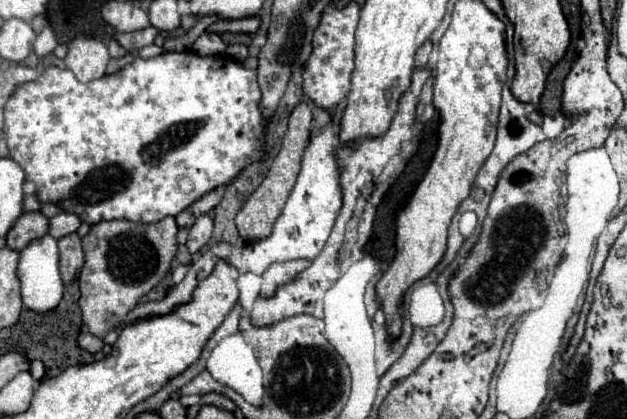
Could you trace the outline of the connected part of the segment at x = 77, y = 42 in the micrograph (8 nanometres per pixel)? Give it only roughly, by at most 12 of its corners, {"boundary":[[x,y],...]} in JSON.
{"boundary":[[75,37],[65,67],[81,83],[101,79],[109,63],[97,39]]}

